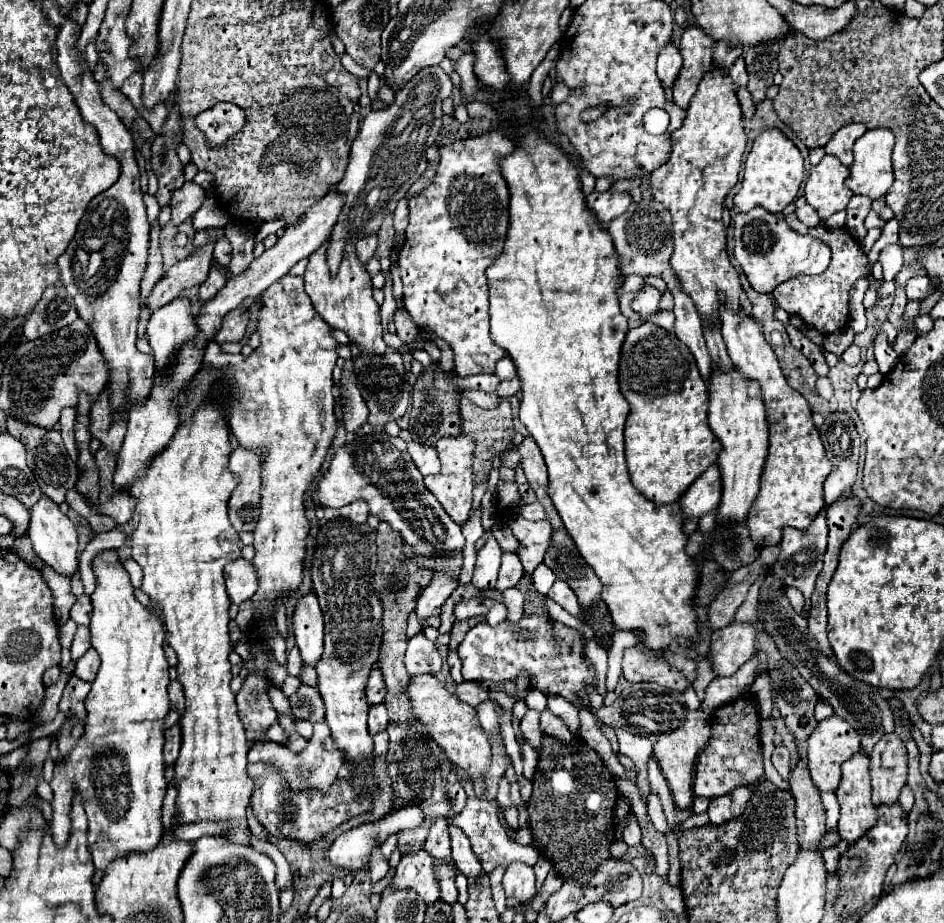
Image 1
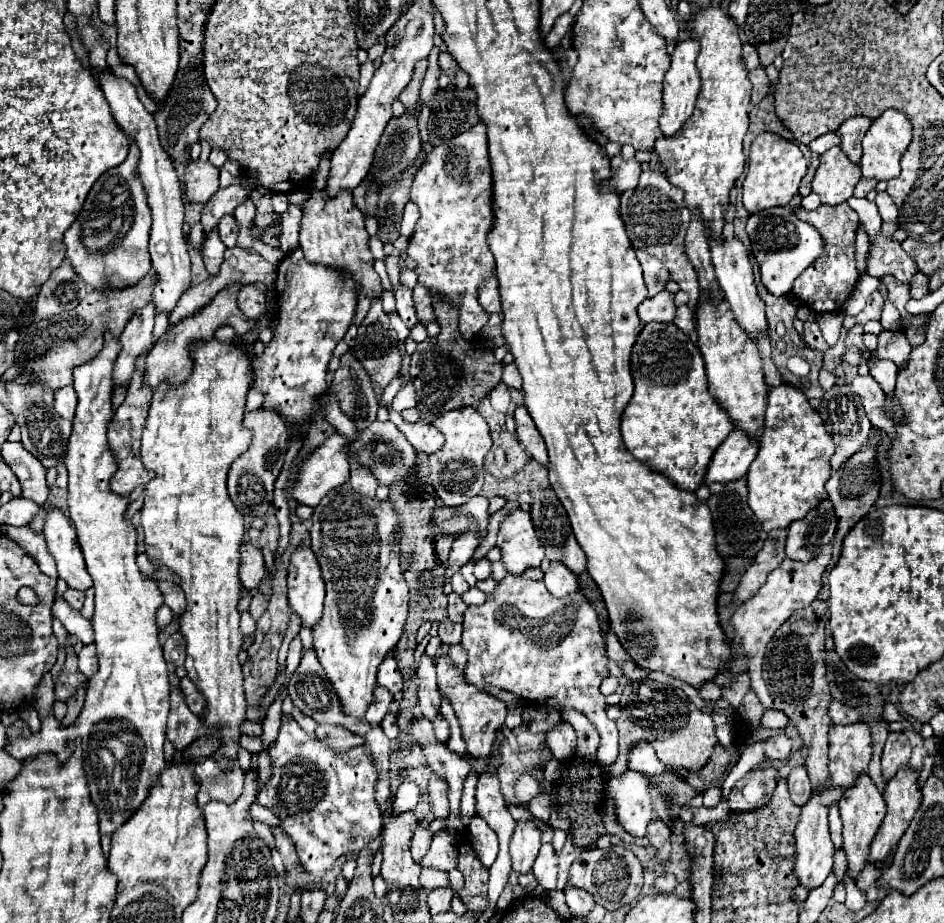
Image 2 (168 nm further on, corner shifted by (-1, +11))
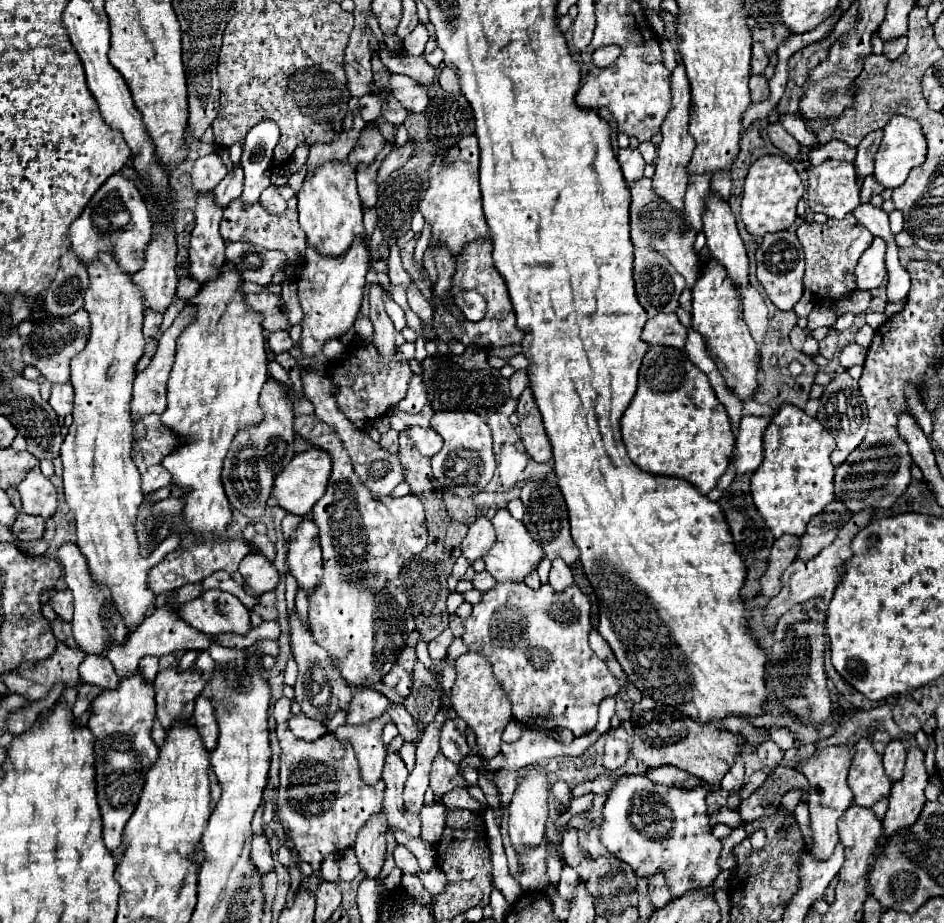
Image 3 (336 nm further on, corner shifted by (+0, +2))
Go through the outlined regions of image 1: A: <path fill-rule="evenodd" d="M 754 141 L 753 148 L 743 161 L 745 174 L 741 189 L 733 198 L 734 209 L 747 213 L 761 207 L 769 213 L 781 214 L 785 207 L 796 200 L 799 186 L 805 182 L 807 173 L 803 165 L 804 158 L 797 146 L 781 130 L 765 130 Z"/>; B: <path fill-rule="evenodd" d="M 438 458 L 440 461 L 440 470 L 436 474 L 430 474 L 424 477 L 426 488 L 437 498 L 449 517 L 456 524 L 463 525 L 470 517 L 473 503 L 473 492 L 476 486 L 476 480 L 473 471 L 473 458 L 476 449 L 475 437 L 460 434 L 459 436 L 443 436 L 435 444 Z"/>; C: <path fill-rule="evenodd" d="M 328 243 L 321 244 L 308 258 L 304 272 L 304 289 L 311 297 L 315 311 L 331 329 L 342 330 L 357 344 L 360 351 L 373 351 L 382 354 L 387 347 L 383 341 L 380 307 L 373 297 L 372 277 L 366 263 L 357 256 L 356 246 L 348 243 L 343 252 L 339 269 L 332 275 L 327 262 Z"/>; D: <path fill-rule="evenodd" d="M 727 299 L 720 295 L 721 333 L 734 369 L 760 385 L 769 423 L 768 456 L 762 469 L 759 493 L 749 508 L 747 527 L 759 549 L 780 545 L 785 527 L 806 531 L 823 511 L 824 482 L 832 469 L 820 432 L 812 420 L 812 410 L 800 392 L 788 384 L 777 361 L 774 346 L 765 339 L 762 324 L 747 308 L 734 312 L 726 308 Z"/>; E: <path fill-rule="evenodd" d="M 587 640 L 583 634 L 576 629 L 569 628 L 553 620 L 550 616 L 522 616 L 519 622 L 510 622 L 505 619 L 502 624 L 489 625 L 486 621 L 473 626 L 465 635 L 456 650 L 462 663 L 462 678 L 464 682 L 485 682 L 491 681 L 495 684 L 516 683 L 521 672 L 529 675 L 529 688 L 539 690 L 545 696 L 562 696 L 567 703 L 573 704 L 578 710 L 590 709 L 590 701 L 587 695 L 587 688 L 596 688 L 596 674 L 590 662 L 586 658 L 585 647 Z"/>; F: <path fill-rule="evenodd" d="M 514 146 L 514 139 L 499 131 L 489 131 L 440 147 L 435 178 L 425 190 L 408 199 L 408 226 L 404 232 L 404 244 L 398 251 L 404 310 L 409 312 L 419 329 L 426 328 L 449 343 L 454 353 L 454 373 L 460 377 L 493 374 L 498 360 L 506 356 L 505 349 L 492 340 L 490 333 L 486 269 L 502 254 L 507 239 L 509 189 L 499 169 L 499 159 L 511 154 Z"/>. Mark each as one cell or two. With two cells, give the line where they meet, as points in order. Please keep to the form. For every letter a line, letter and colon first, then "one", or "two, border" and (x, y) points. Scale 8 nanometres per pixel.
A: one
B: one
C: one
D: one
E: one
F: one

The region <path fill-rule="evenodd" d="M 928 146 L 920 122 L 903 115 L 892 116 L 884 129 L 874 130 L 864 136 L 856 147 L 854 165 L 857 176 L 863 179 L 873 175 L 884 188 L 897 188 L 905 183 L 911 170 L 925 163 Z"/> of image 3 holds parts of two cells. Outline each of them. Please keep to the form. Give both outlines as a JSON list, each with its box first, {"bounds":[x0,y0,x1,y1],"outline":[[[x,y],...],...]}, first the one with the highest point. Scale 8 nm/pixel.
[{"bounds":[873,115,928,188],"outline":[[[903,115],[892,116],[883,129],[883,140],[876,151],[873,176],[884,188],[897,188],[905,183],[911,170],[925,163],[928,146],[920,122]]]},{"bounds":[853,129,883,179],"outline":[[[883,129],[874,130],[874,132],[864,136],[861,143],[856,147],[856,158],[853,164],[857,176],[865,179],[866,176],[873,174],[876,151],[882,144],[883,135]]]}]

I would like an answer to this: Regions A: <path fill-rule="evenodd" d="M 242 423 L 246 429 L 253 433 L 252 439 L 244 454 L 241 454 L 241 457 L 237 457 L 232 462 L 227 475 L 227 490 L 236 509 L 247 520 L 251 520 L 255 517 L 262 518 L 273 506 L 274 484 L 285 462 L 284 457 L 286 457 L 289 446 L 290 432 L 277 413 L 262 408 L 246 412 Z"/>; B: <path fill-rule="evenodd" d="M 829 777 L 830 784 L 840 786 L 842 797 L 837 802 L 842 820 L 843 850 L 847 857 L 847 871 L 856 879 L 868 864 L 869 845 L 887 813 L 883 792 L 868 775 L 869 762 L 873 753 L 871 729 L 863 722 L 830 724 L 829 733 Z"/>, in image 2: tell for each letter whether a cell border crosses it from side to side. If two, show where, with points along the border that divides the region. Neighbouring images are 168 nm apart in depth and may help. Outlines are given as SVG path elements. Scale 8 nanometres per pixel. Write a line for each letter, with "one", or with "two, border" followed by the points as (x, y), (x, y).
A: one
B: two, border (866, 773), (862, 772), (853, 784), (842, 789)

